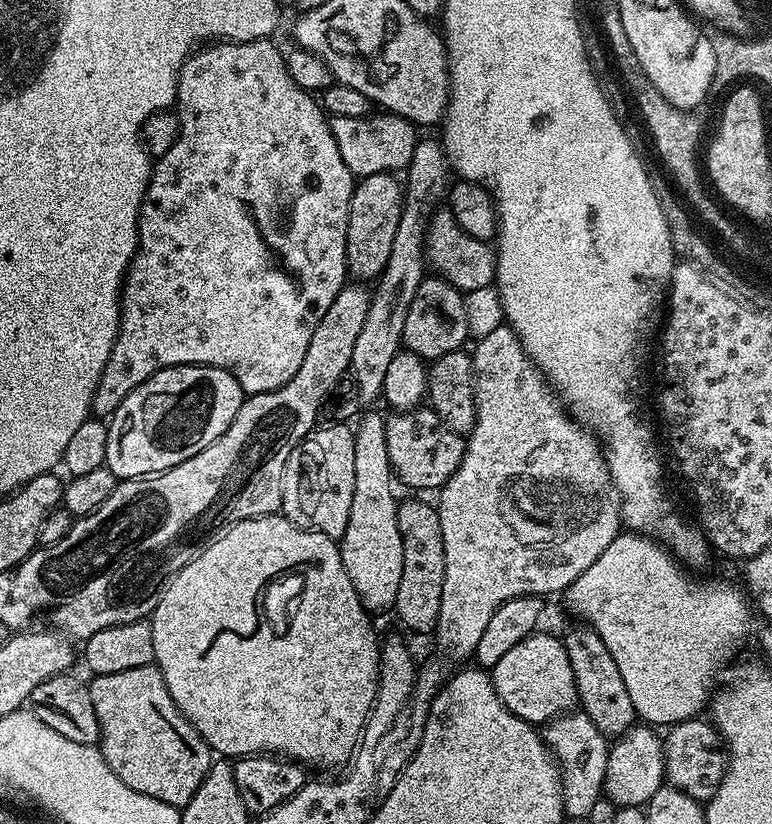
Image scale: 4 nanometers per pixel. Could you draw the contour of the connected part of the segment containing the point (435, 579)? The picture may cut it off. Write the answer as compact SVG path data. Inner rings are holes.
M424 500L399 501L398 530L402 536L402 578L394 613L412 632L431 633L442 606L442 578L446 578L446 554L442 546L440 514Z

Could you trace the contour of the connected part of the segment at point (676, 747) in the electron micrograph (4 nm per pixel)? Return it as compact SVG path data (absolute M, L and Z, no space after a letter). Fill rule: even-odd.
M704 718L683 720L671 725L663 733L662 739L664 741L665 781L671 787L685 792L690 798L701 802L711 800L728 768L728 754L715 724Z

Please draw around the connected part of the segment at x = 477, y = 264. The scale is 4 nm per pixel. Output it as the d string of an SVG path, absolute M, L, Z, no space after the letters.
M448 210L433 211L428 221L426 264L437 277L452 284L461 293L491 288L496 279L495 247L487 240L470 238Z

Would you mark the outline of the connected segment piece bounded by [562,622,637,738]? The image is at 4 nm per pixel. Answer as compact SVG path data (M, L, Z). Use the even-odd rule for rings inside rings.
M572 622L565 632L562 632L564 649L568 651L570 666L576 679L576 694L579 707L584 707L588 715L588 724L603 732L605 737L616 738L633 727L637 719L634 702L630 702L630 694L626 690L626 682L618 670L618 662L606 650L606 642L587 622Z

